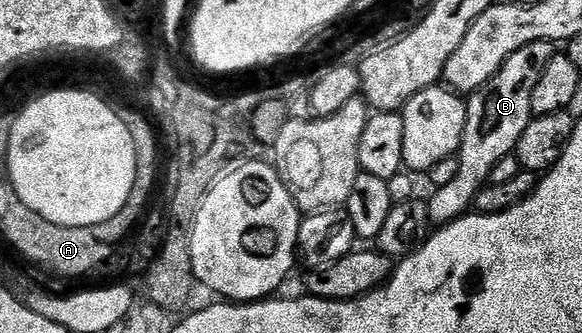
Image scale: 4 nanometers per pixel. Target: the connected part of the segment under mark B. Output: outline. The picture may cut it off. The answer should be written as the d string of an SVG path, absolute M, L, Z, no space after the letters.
M533 42L520 52L512 52L506 63L488 80L486 86L475 90L466 102L466 123L464 136L456 155L458 167L456 176L448 180L448 184L437 187L434 195L428 198L430 220L435 227L446 226L462 217L474 205L476 192L490 181L492 168L496 168L496 160L513 155L520 136L524 136L524 128L528 128L531 120L530 93L536 88L536 80L544 72L548 60L556 53L553 42Z

